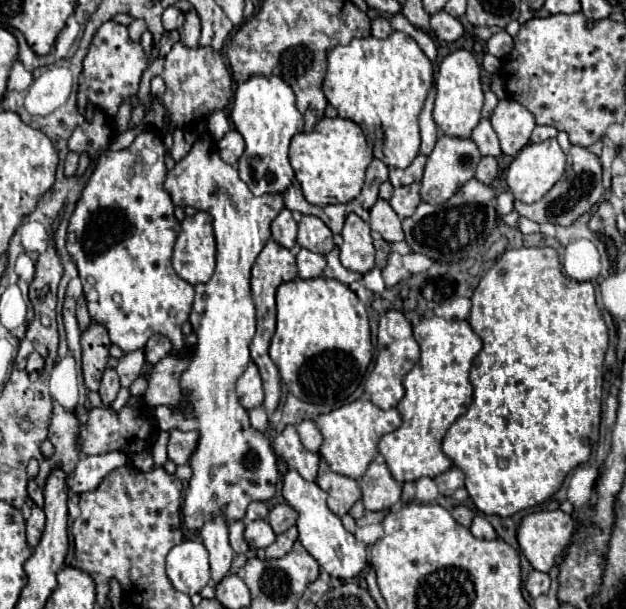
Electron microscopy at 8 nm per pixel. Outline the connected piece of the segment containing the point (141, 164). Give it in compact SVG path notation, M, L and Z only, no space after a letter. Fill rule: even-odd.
M144 129L136 135L136 139L132 141L130 147L122 149L122 151L104 151L100 157L98 157L98 163L92 171L92 175L88 177L84 189L82 189L82 195L76 203L76 209L70 217L70 225L68 225L68 237L66 237L66 249L72 257L72 261L76 263L78 267L78 273L80 273L80 279L82 279L82 285L84 285L84 297L88 301L88 311L90 311L90 317L92 317L92 323L96 325L102 325L106 327L108 335L110 335L110 341L114 345L118 345L124 353L130 353L134 349L140 349L146 345L146 341L154 335L154 333L162 333L166 335L170 341L172 341L172 351L174 355L186 355L186 345L184 345L184 335L182 335L182 325L188 321L188 313L190 313L190 307L192 307L192 299L194 299L194 287L190 283L186 283L184 279L180 279L176 275L176 271L172 269L172 249L174 249L174 239L178 237L178 227L180 223L176 221L174 217L174 203L170 199L170 193L164 189L164 181L166 181L166 165L164 165L164 143L162 143L162 135L156 133L156 131L150 131L150 129Z

